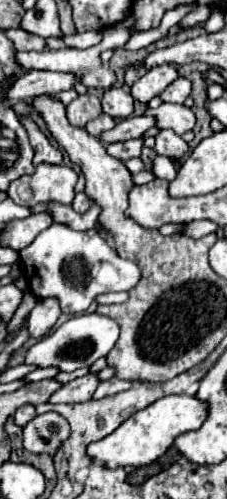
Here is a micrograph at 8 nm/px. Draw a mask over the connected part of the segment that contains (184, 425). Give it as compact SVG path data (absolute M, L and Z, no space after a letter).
M167 395L167 397L161 397L155 403L151 403L149 407L145 407L145 409L137 411L135 415L131 415L119 429L115 429L105 439L91 443L87 447L87 453L93 459L103 461L107 467L149 465L155 459L159 459L173 445L177 435L181 435L185 431L199 429L203 425L203 421L207 419L207 409L209 409L209 403L195 397L195 395Z

